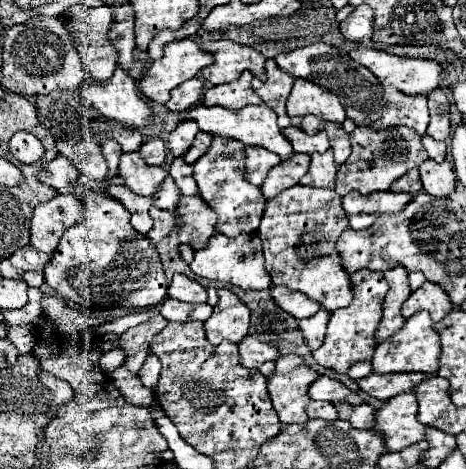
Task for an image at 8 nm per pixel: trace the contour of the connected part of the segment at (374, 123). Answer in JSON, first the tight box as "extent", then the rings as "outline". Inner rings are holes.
{"extent":[276,45,428,135],"outline":[[[312,45],[310,47],[302,47],[290,53],[282,53],[276,59],[276,65],[290,73],[292,77],[300,77],[306,81],[312,81],[332,93],[338,95],[342,107],[346,109],[348,119],[352,119],[356,125],[368,125],[372,129],[384,129],[384,127],[394,127],[394,125],[406,125],[414,131],[418,131],[420,135],[426,133],[428,127],[428,107],[426,107],[426,97],[418,95],[418,97],[410,97],[410,95],[402,95],[400,91],[396,91],[394,87],[388,87],[388,91],[378,85],[376,77],[364,69],[362,65],[356,65],[348,53],[336,51],[336,53],[328,53],[322,57],[314,55]]]}

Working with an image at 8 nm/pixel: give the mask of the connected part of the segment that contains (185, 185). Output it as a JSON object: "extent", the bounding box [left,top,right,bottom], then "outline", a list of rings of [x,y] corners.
{"extent":[168,157,198,195],"outline":[[[178,157],[178,159],[172,161],[168,173],[174,177],[174,181],[176,181],[176,185],[178,185],[178,189],[180,189],[182,195],[196,195],[198,187],[196,187],[196,181],[192,177],[194,175],[192,165],[188,165],[182,157]]]}

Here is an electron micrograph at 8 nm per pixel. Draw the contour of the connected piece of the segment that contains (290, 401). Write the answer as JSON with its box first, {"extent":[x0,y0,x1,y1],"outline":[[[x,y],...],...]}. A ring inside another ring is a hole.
{"extent":[268,355,320,425],"outline":[[[282,355],[276,359],[276,371],[268,377],[268,393],[284,425],[308,421],[304,407],[310,403],[308,387],[316,377],[320,375],[306,367],[304,359],[296,355]]]}

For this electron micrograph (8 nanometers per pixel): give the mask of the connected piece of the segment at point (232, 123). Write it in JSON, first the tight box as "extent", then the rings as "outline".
{"extent":[180,105,294,161],"outline":[[[194,105],[190,107],[188,115],[182,117],[180,121],[196,121],[198,129],[214,135],[214,137],[228,137],[228,139],[236,139],[242,145],[254,145],[254,147],[264,147],[272,153],[278,153],[282,161],[286,161],[294,151],[288,143],[288,139],[280,133],[278,125],[276,125],[276,115],[270,107],[262,105],[248,105],[240,111],[230,111],[230,109],[222,109],[222,107],[206,107],[206,105]]]}

